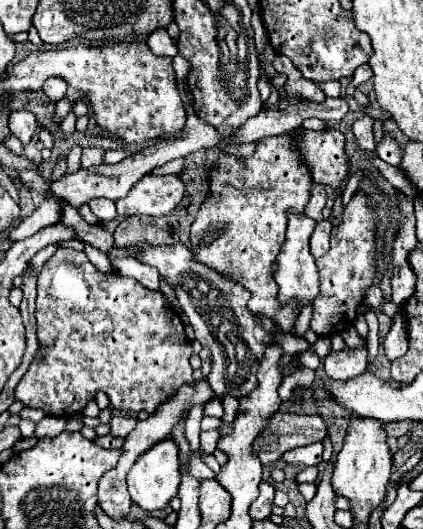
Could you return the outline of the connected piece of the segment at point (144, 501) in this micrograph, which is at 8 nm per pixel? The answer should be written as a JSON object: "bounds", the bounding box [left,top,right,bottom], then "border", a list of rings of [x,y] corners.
{"bounds":[127,438,181,512],"border":[[[165,438],[165,440],[157,442],[157,446],[149,448],[145,454],[141,454],[141,458],[137,458],[137,462],[133,464],[133,468],[127,474],[127,486],[129,486],[131,500],[147,512],[165,508],[169,504],[169,500],[177,494],[179,480],[181,480],[179,478],[179,446],[173,438]]]}

